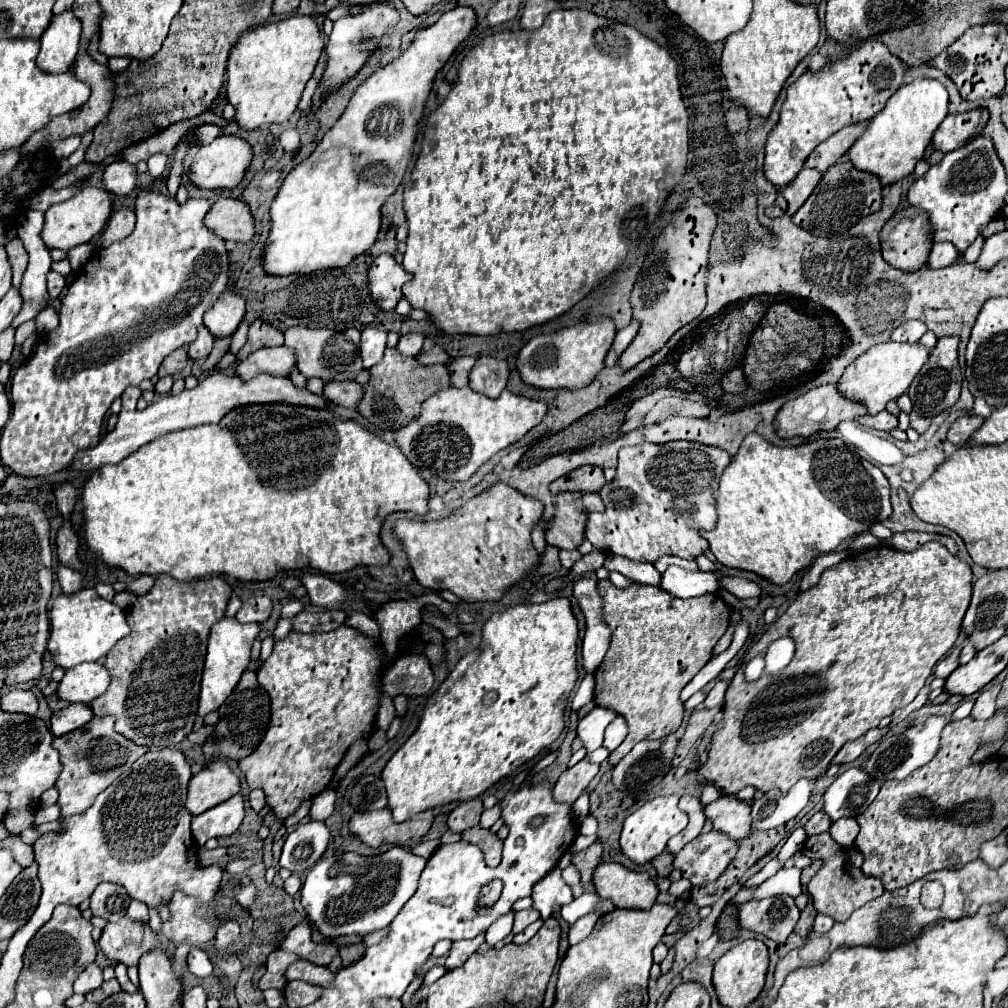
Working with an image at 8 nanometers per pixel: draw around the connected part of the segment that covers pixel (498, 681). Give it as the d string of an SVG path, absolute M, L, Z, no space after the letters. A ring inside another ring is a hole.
M555 597L539 605L515 605L491 615L483 625L481 645L461 657L449 677L429 697L417 729L387 761L381 773L393 819L401 823L437 805L473 799L549 747L563 731L563 711L577 681L575 651L577 619L565 597Z

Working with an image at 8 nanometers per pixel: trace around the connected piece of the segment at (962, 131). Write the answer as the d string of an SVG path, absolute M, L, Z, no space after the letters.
M971 109L965 113L957 113L957 115L947 115L945 121L939 125L937 133L933 135L933 151L929 155L929 165L935 165L939 157L943 157L943 153L959 149L961 145L965 145L971 137L981 135L981 129L985 127L989 119L987 109Z

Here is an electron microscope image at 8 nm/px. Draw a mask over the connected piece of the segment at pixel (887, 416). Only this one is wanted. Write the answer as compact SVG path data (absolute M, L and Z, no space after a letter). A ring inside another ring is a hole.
M881 411L877 415L863 415L857 419L861 425L873 427L873 429L881 429L881 431L891 431L897 427L897 417L891 415L889 411Z

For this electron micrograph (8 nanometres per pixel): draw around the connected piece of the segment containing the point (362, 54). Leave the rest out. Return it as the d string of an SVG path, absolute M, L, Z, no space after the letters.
M373 3L373 5L369 5L369 13L347 15L347 17L335 21L333 31L331 31L329 41L327 41L327 47L325 47L329 65L327 65L327 69L323 73L319 89L313 95L313 105L321 103L321 95L325 91L337 89L341 83L345 83L347 79L351 79L363 67L359 63L367 57L367 51L371 53L375 47L379 47L381 35L387 33L387 29L391 29L397 23L397 19L399 19L399 15L397 15L397 11L389 3Z

